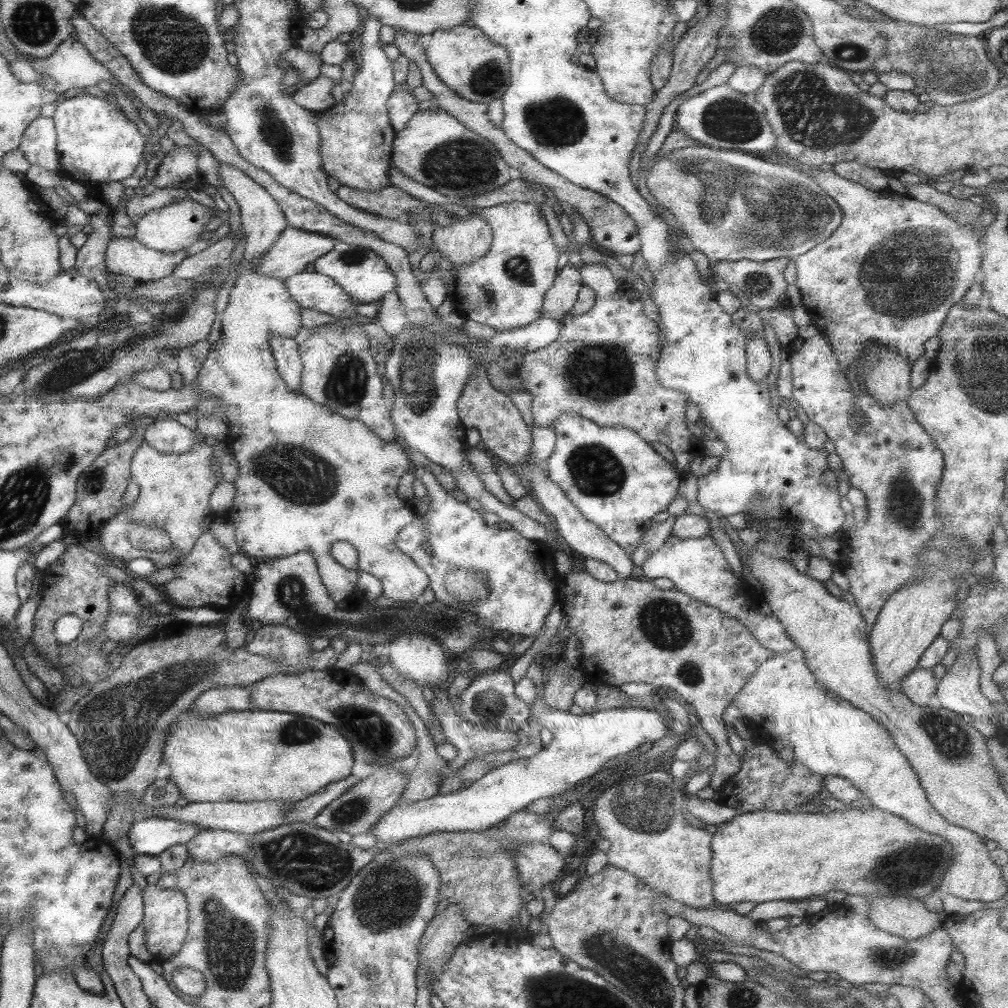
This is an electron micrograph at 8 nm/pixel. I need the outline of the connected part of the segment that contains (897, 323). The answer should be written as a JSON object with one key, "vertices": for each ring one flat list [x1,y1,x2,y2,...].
{"vertices":[[778,155,778,160,810,176,837,203,843,214,840,226,828,239,793,259,796,265,795,285,802,294,802,305,810,312,812,324,830,341,840,367,844,372,850,367,859,368,857,385,861,386,864,380,862,357,868,343,888,347,913,364,924,355,926,340,938,334,950,308,960,303,962,296,975,283,976,273,981,270,978,230,994,222,992,208,983,210,976,224,961,225,938,206,900,195,889,186,873,192,864,185,836,175,833,170,824,172,819,167,790,161,782,155]]}

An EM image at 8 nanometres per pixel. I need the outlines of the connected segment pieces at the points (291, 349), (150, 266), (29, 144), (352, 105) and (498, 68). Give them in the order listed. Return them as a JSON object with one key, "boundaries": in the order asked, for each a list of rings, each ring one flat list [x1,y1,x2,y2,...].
{"boundaries":[[[270,336,270,349,277,371,292,392,300,393,300,376,303,368,299,345,293,338]],[[115,237,105,252,107,273,130,276,150,283,171,276,176,266,188,257,186,249,165,253,145,248,135,238]],[[40,116,33,120,22,136,19,150,29,165,38,165,50,171,57,171,59,155,57,134,52,117]],[[364,13,361,32,361,51,355,54,358,71,351,90,341,102,326,110,316,111,321,139,321,168,327,178,336,179,340,186,362,192,379,192,392,185,389,178,391,152,396,132,387,113,387,102,394,86,393,62,380,46,379,32,383,24,374,16]],[[458,25,449,29,431,32,426,56,436,76,457,95,475,103,488,105,496,98,502,98,509,85,508,49,496,44,478,29,468,25]]]}

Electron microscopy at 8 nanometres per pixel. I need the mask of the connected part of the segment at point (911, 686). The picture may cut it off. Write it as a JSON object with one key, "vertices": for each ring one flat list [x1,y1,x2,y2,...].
{"vertices":[[916,667,901,681,901,691,912,703,926,706,937,692,937,681,931,669]]}

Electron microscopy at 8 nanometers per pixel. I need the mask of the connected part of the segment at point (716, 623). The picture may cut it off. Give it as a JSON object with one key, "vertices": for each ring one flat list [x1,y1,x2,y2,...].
{"vertices":[[575,570,566,575,563,581,563,628,568,628,580,640,582,658,578,670,592,685,599,683,620,688,635,681,639,684,650,684,663,691,664,695,686,700,694,708,700,726,716,743,715,764,708,786,718,792,740,770,742,762,728,744,722,714,744,684,748,683,756,667,771,656,769,651,761,646,752,632,738,620,728,617,718,608,714,609,683,592,678,592,675,588,662,590,653,582,634,578,620,578,605,583,596,580,588,571]]}

